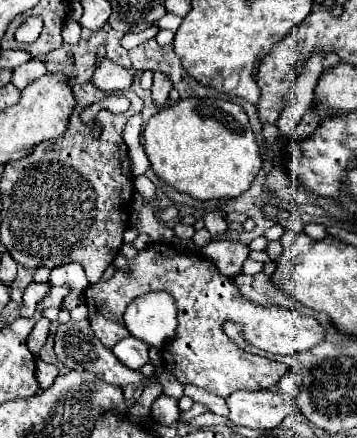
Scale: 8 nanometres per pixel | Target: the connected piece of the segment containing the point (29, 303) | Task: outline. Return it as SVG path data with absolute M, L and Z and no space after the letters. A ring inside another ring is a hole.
M31 282L31 284L25 288L25 292L23 292L21 316L31 318L33 312L35 312L35 308L37 308L37 304L39 304L43 298L49 296L49 288L51 288L49 284L35 284L35 282Z

